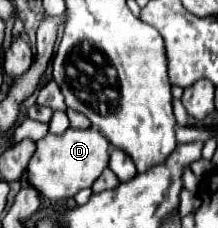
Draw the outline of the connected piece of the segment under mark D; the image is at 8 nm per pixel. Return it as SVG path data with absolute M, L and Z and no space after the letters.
M67 129L61 135L47 133L37 141L37 151L27 165L27 183L45 199L71 199L79 189L87 189L109 163L109 141L95 129Z

